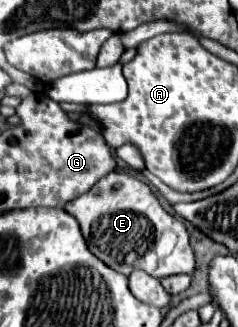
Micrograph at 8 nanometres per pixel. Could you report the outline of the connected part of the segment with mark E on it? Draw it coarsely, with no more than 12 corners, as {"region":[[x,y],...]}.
{"region":[[132,175],[68,201],[122,275],[194,271],[188,231]]}

